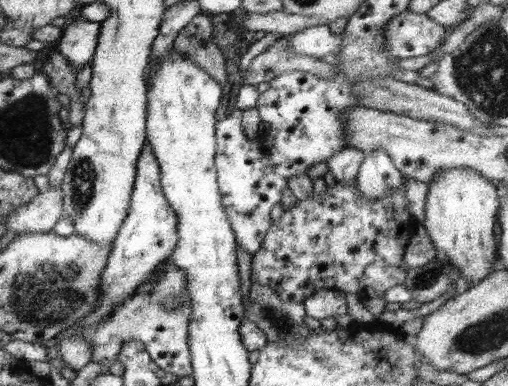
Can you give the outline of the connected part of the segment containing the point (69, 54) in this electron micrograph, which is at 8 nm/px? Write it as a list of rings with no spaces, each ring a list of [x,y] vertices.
[[[81,17],[63,28],[63,37],[55,46],[67,63],[68,72],[81,71],[93,59],[99,31],[99,23]]]

